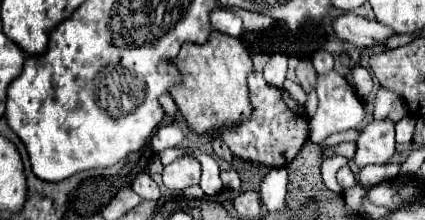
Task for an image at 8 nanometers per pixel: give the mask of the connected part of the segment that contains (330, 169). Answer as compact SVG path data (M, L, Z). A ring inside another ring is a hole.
M328 158L328 160L324 160L321 164L321 174L322 180L324 180L324 184L326 184L326 188L328 190L332 190L334 194L344 195L345 189L338 184L338 180L336 180L336 172L338 172L338 168L342 168L346 164L346 158Z

